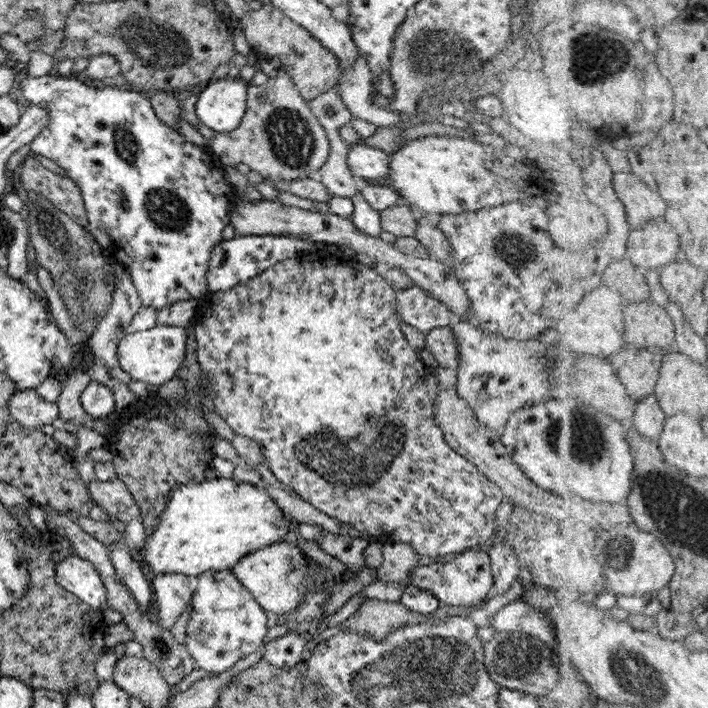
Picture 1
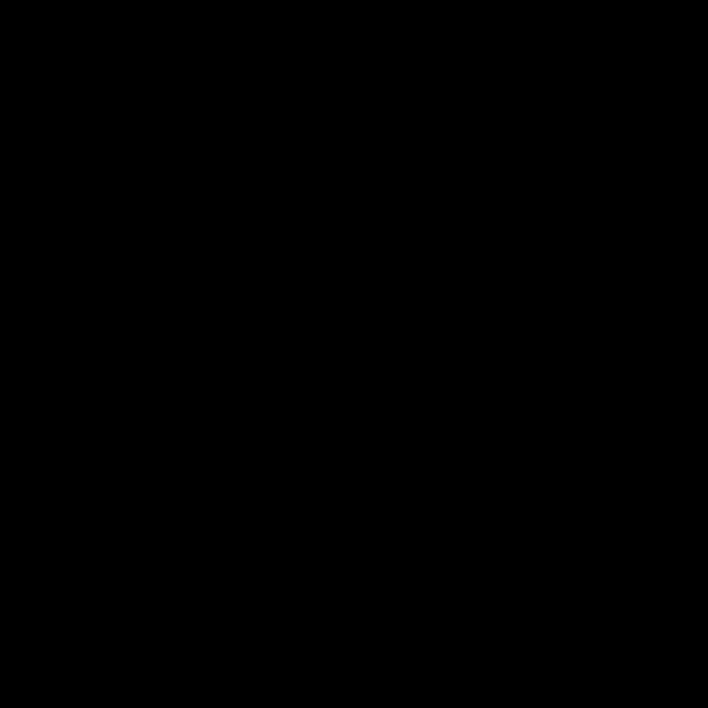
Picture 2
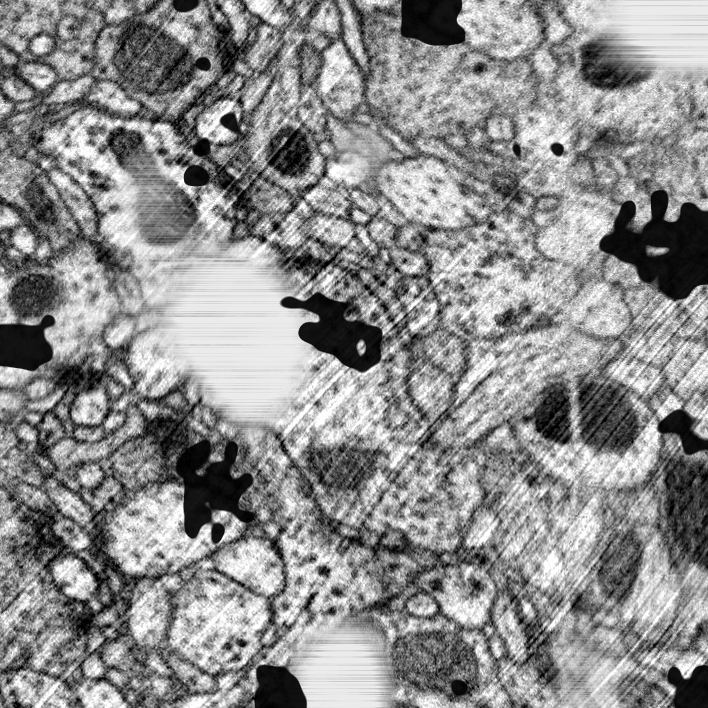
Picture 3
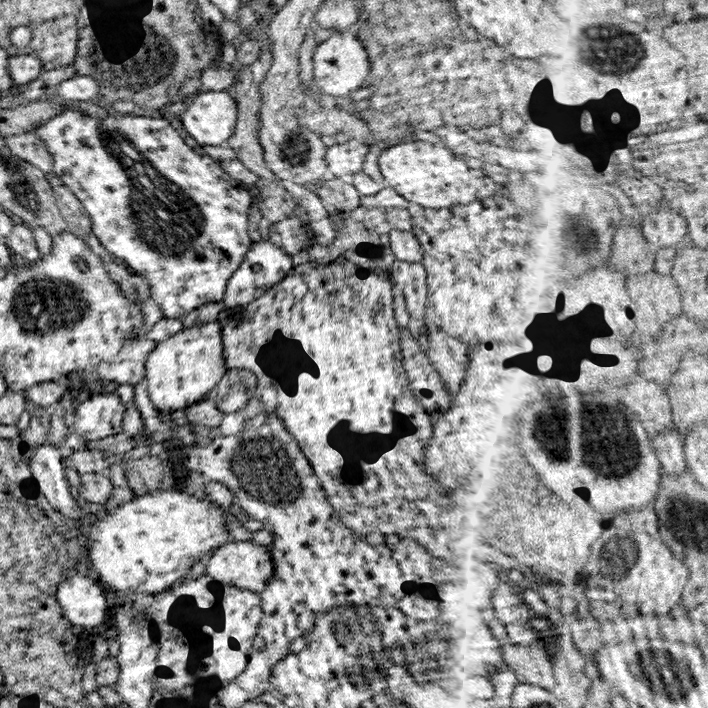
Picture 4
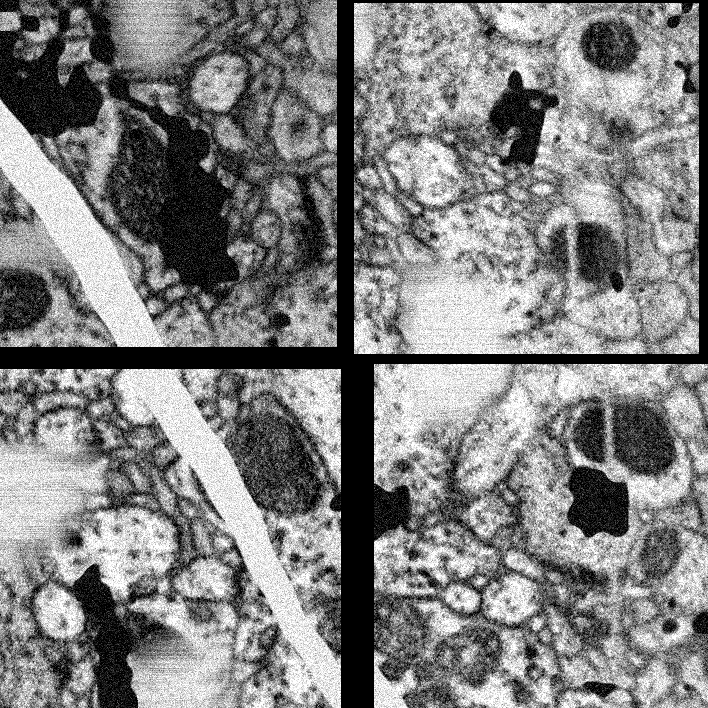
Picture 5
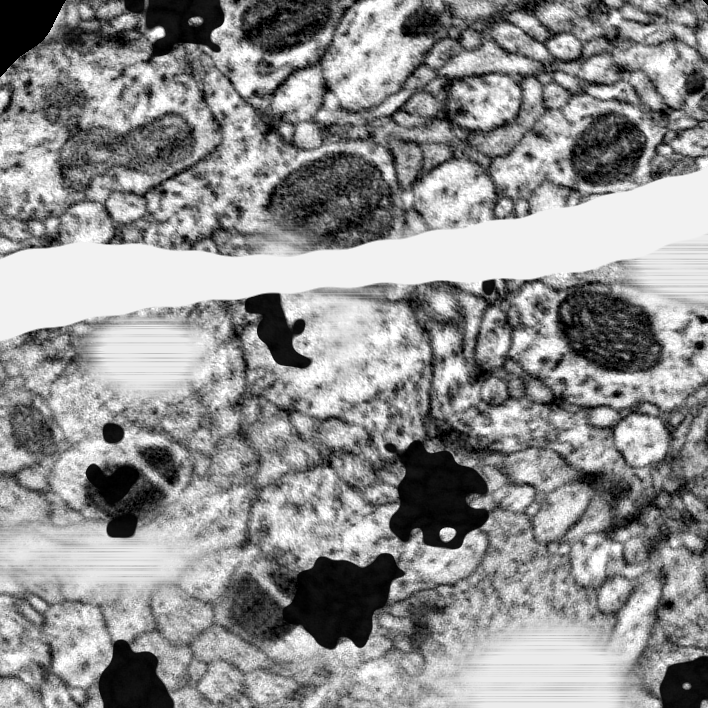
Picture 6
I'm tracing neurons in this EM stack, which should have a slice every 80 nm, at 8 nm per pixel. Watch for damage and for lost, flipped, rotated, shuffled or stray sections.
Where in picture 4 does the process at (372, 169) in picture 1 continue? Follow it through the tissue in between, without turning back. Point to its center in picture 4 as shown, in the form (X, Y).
(346, 159)

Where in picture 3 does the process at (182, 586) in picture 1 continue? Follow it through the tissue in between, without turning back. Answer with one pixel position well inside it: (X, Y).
(148, 608)

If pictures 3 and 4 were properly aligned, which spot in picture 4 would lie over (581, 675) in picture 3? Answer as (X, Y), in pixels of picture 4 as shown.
(582, 645)

